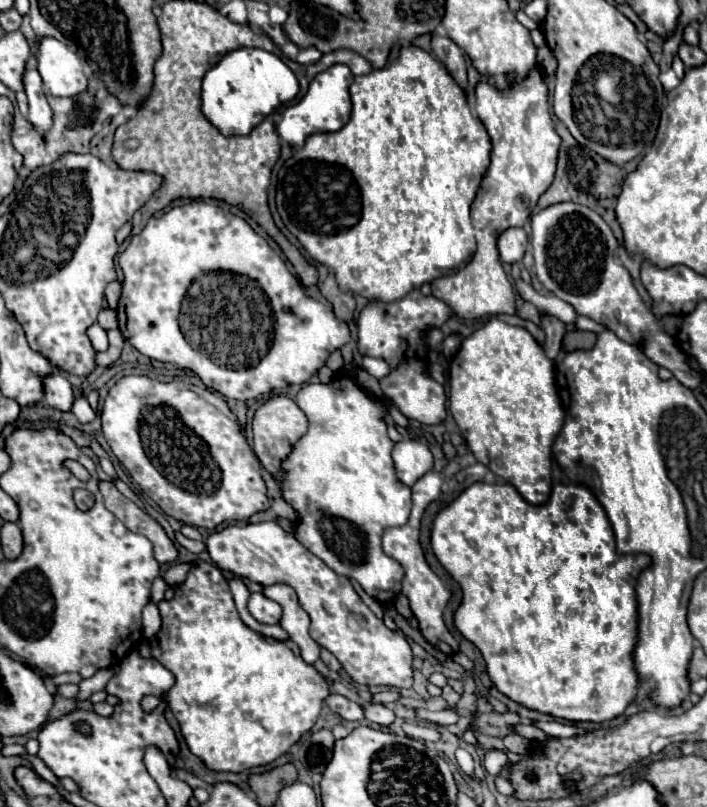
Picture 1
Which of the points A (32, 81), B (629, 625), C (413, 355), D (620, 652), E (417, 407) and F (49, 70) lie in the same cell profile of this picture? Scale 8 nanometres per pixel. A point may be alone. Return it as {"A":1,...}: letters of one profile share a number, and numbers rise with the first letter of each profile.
{"A":1,"B":2,"C":3,"D":2,"E":3,"F":4}

